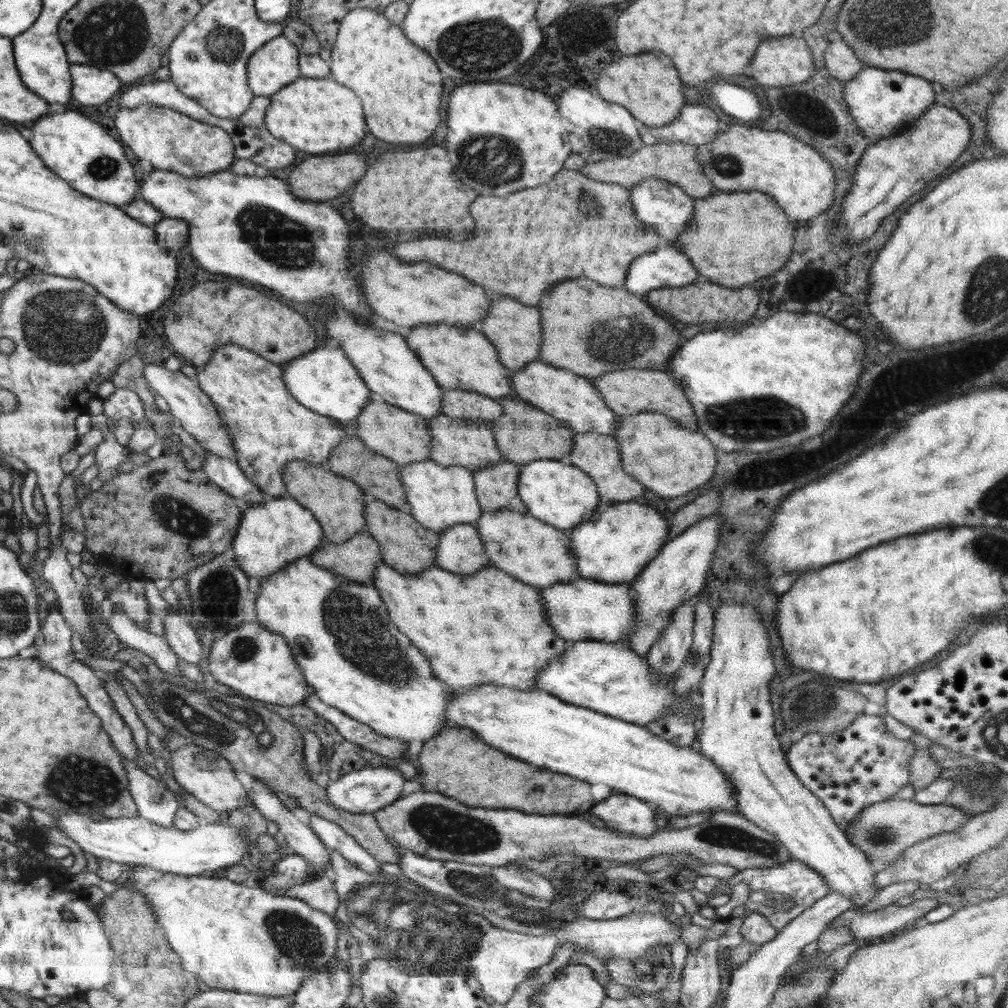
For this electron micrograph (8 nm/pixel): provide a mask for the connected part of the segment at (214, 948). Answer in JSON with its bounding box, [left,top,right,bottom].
[122,862,340,996]

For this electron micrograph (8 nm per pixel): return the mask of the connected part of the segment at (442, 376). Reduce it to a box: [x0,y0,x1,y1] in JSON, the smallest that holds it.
[404,324,514,401]

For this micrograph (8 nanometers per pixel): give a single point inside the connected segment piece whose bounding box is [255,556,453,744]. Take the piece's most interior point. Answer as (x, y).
(340, 634)

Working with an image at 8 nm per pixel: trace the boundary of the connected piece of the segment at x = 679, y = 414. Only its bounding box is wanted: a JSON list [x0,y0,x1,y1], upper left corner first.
[592,369,698,432]

